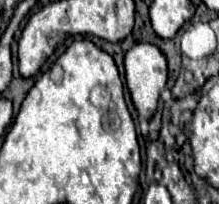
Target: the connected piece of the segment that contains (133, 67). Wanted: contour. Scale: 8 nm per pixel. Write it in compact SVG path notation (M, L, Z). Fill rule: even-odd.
M135 43L125 53L125 79L141 117L149 119L155 113L159 93L167 85L167 71L165 53L153 43Z

